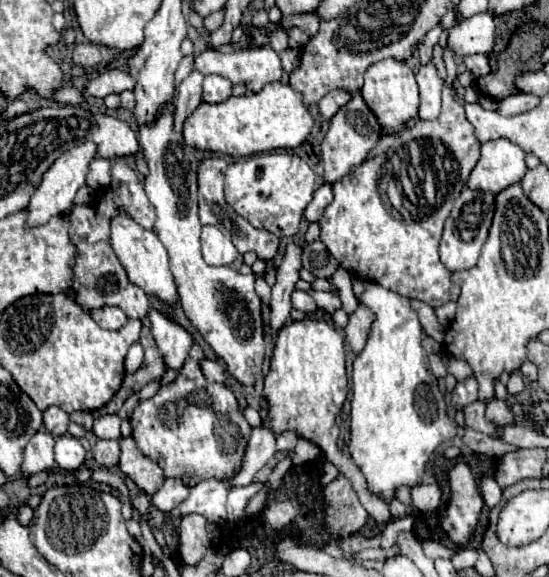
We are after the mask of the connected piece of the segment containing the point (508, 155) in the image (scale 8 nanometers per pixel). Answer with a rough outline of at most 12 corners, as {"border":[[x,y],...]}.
{"border":[[506,138],[482,144],[468,188],[498,194],[522,180],[524,150]]}

